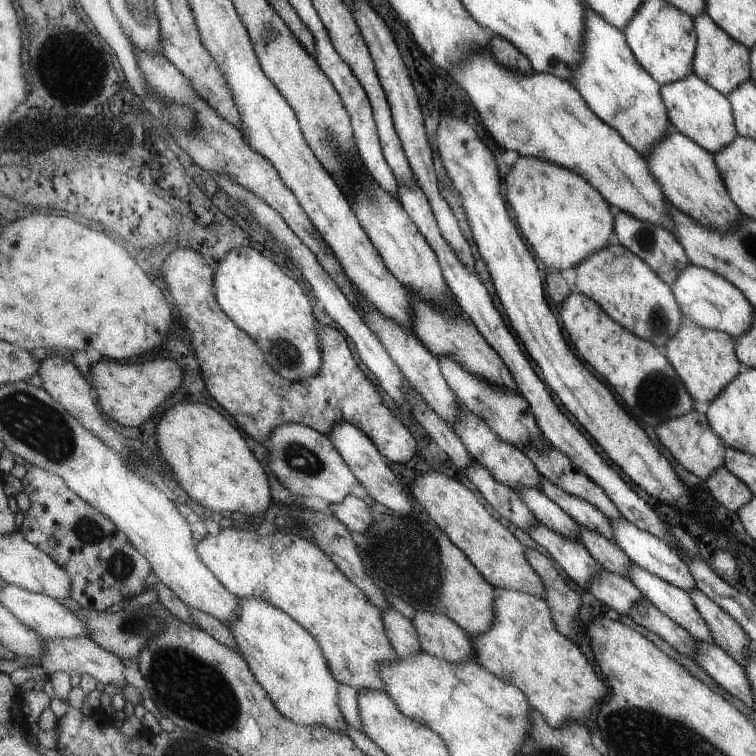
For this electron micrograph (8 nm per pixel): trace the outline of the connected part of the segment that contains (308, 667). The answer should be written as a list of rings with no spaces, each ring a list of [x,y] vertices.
[[[242,597],[238,616],[227,624],[257,681],[286,718],[301,725],[324,725],[346,733],[350,729],[340,708],[340,683],[328,666],[319,642],[286,611],[259,598]]]

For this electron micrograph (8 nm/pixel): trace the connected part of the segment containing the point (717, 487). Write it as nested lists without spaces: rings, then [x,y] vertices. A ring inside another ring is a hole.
[[[725,465],[718,468],[712,476],[706,478],[706,484],[712,496],[728,508],[737,511],[754,497],[754,493]]]

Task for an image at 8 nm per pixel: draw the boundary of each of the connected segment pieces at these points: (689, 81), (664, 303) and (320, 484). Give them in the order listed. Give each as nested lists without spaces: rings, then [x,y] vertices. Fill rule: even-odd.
[[[690,73],[686,78],[661,85],[661,97],[668,110],[672,128],[688,135],[694,142],[715,155],[725,149],[737,136],[736,119],[733,117],[733,105],[726,95],[711,87],[698,75]]]
[[[608,245],[605,249],[590,255],[574,269],[576,271],[576,288],[580,293],[594,299],[594,302],[597,302],[602,310],[610,315],[610,318],[641,339],[650,341],[656,348],[663,349],[685,322],[684,314],[681,312],[681,307],[678,306],[672,286],[668,286],[668,283],[654,272],[649,263],[642,260],[637,254],[628,252],[625,246]],[[614,258],[628,260],[628,266],[618,274],[610,274]]]
[[[300,423],[278,425],[264,446],[268,450],[270,470],[280,484],[300,496],[316,496],[328,503],[339,503],[350,494],[354,484],[360,483],[329,436],[313,427]]]

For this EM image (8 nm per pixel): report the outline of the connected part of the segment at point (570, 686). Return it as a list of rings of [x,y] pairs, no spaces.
[[[496,587],[494,604],[496,620],[493,625],[485,633],[474,635],[475,660],[498,678],[517,686],[526,698],[530,698],[529,705],[534,706],[551,727],[557,729],[570,718],[584,718],[584,714],[588,714],[600,698],[604,698],[608,688],[578,646],[572,644],[568,637],[564,638],[557,629],[549,604],[542,597],[502,587]]]

